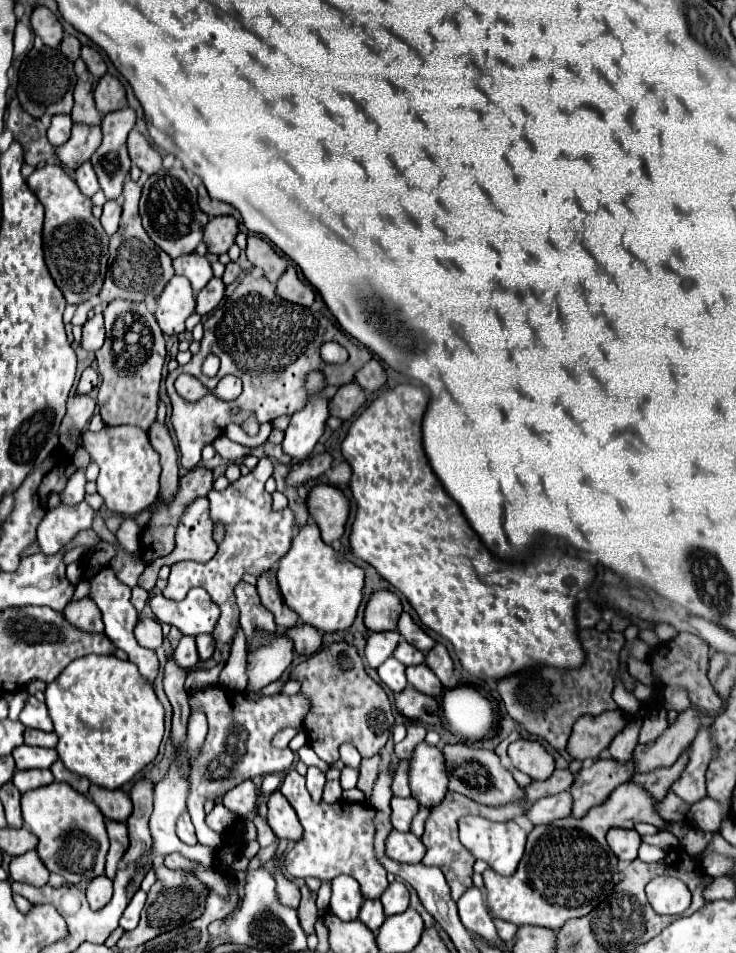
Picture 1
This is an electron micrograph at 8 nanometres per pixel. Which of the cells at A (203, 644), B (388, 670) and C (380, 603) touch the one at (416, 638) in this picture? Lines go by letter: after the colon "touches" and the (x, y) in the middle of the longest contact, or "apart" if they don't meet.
A: apart
B: apart
C: touches (398, 620)

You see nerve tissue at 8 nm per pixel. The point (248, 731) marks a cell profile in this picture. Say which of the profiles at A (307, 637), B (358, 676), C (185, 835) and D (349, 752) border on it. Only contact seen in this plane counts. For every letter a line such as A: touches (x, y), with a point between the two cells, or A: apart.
A: apart
B: touches (306, 710)
C: touches (193, 825)
D: apart

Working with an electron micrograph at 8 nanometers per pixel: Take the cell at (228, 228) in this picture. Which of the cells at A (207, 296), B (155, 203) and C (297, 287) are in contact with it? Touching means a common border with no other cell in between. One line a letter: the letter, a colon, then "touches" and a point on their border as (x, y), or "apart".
A: apart
B: touches (203, 229)
C: apart

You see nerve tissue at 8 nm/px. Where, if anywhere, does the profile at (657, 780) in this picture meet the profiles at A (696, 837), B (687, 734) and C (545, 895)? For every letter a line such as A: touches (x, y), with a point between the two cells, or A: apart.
A: apart
B: touches (660, 767)
C: touches (643, 789)

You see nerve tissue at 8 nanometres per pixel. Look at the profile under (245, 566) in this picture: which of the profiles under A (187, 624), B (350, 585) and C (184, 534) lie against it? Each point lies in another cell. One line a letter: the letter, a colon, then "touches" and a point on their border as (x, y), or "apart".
A: touches (206, 593)
B: touches (288, 550)
C: touches (196, 561)

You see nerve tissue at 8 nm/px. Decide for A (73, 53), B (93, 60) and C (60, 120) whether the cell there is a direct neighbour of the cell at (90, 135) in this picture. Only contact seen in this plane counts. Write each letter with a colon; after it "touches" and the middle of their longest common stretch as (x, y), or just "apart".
A: apart
B: apart
C: touches (68, 138)

